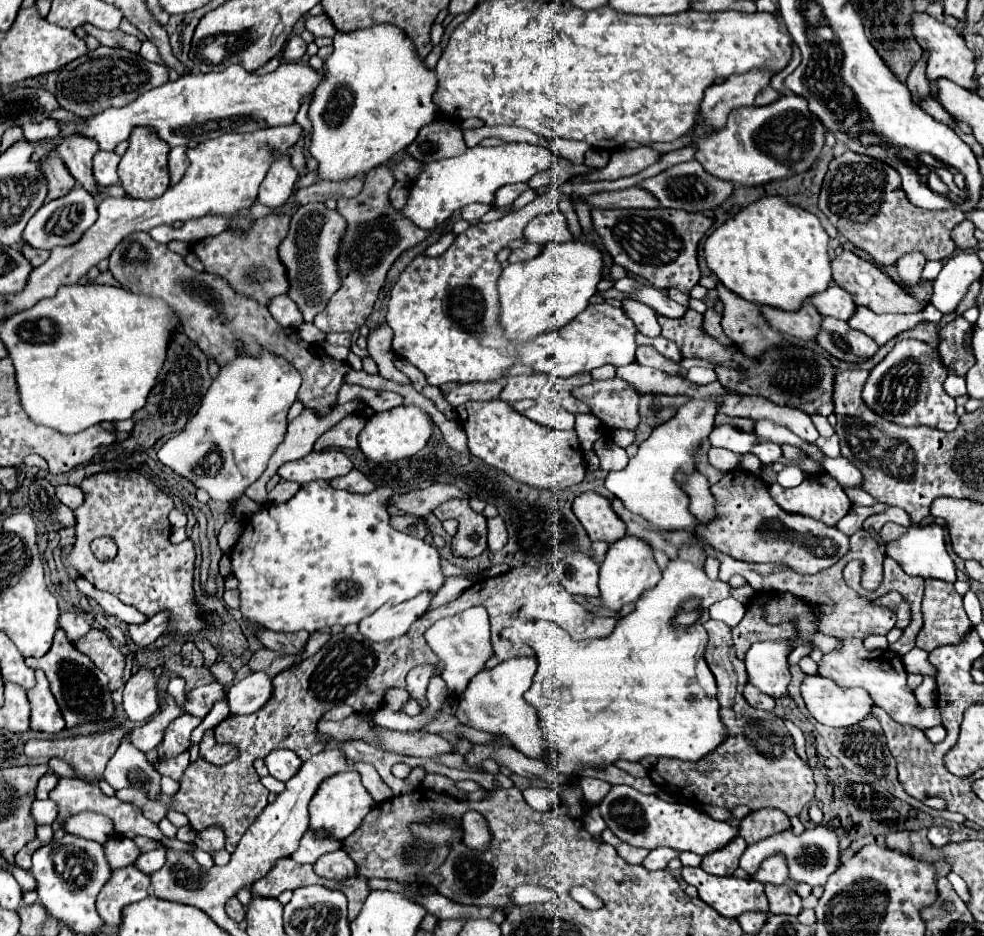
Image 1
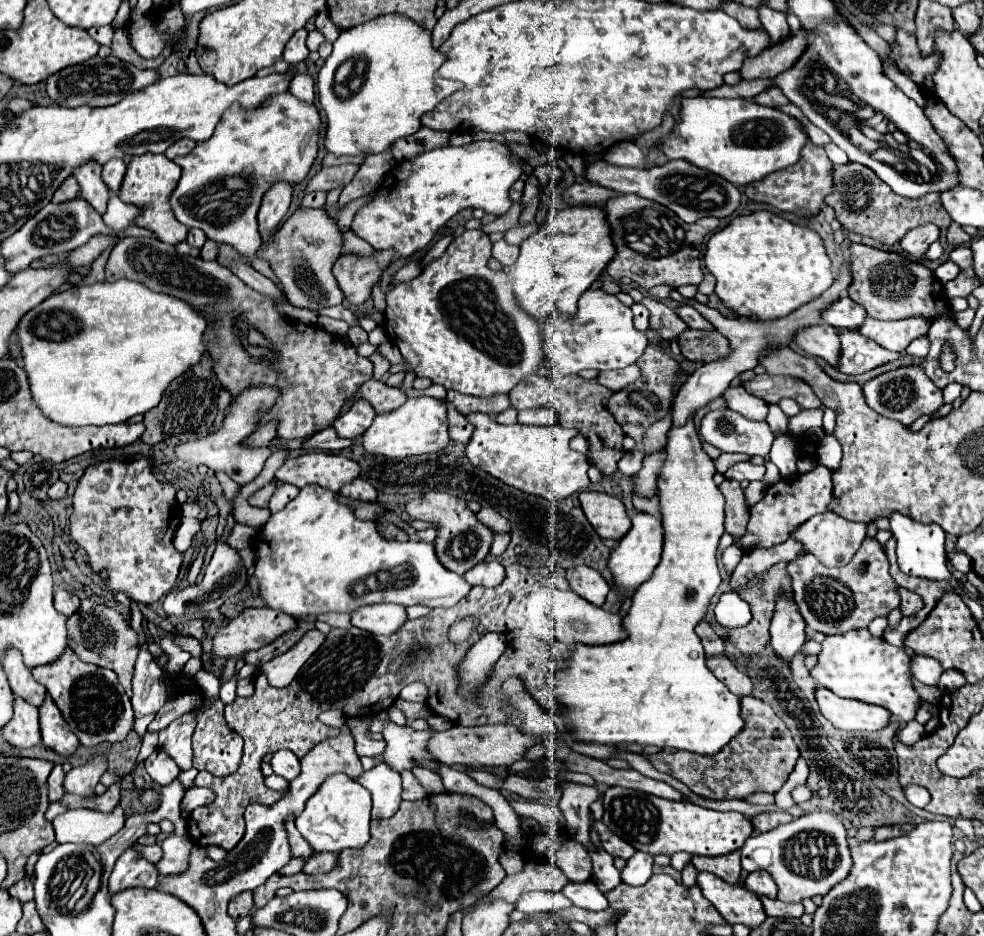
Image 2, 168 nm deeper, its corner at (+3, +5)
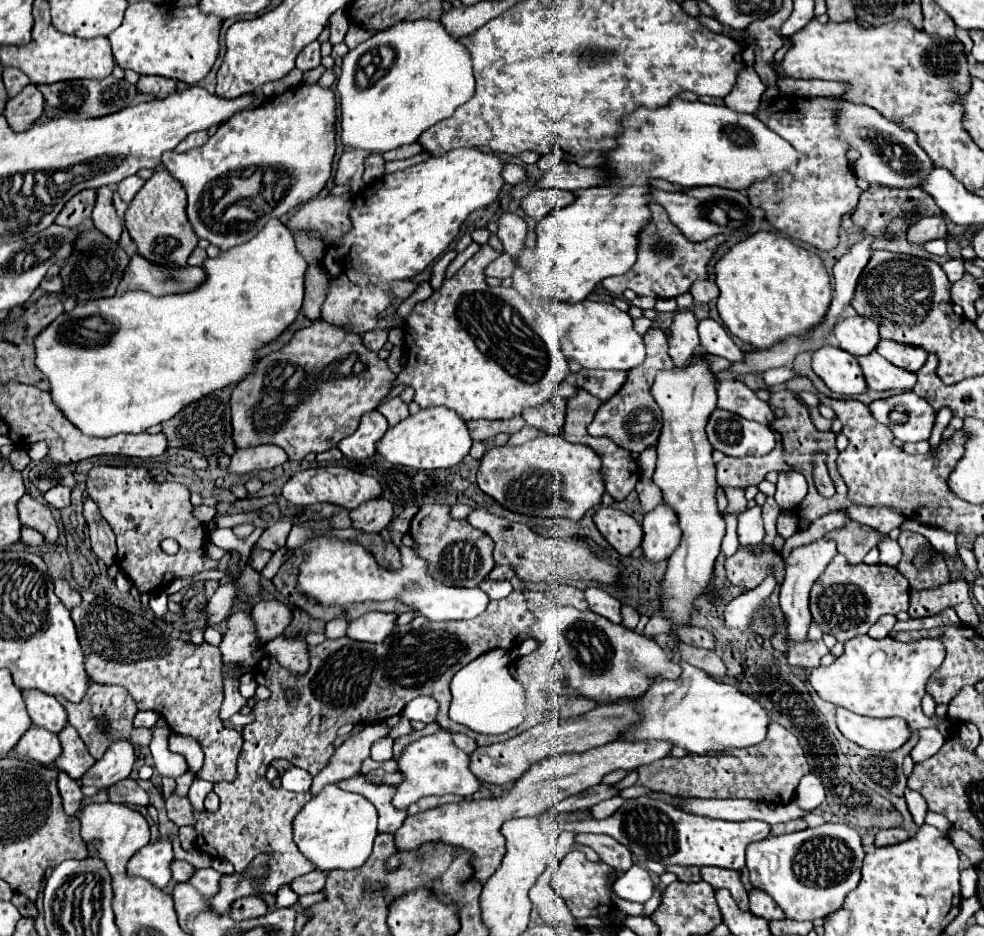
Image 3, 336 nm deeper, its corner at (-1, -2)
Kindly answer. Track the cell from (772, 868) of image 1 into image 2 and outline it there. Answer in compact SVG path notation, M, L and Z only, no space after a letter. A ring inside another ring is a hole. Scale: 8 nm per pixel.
M751 872L745 880L745 888L753 894L767 896L767 898L775 898L777 896L777 886L773 884L771 876L767 872Z

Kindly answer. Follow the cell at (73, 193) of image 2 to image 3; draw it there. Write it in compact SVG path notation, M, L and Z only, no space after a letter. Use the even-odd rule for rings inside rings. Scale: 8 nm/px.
M93 189L79 191L73 199L67 201L67 205L57 215L55 223L65 225L65 227L79 227L91 217L93 207L95 207L95 191Z

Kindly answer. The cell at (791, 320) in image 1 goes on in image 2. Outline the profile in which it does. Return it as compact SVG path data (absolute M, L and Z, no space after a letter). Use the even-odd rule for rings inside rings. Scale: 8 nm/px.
M819 324L817 328L807 328L805 332L801 332L801 336L797 336L795 342L809 356L819 356L825 362L829 362L833 368L839 368L841 342L835 328L829 328L827 324Z

